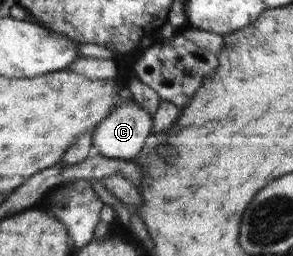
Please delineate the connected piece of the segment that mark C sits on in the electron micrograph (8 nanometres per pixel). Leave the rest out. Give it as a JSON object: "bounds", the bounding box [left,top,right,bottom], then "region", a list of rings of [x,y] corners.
{"bounds":[92,101,153,160],"region":[[[135,101],[119,102],[92,133],[94,153],[108,158],[136,160],[147,137],[153,135],[153,118]]]}

